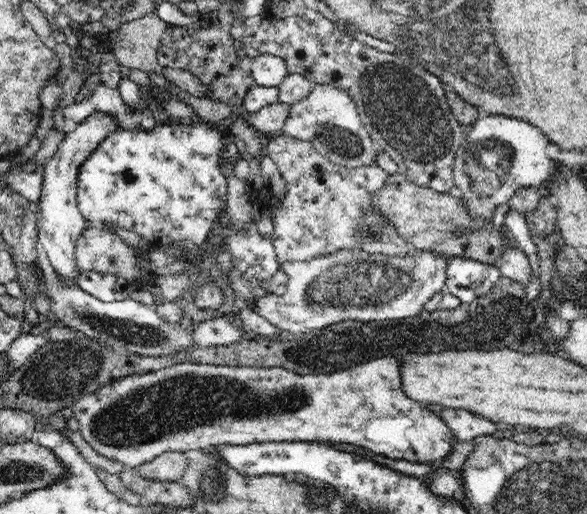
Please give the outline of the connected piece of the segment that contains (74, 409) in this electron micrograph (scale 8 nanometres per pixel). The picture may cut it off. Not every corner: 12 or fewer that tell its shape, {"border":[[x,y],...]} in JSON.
{"border":[[401,357],[180,362],[70,408],[125,467],[261,442],[443,459]]}

